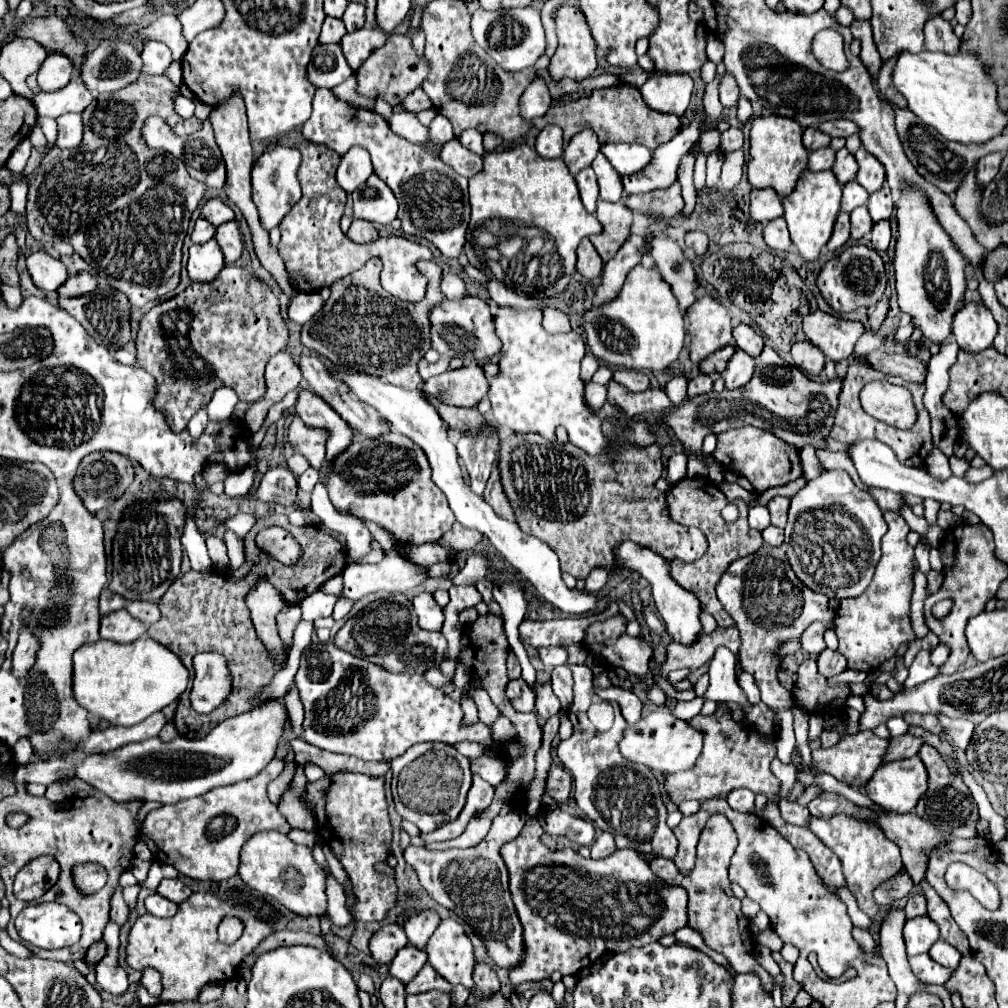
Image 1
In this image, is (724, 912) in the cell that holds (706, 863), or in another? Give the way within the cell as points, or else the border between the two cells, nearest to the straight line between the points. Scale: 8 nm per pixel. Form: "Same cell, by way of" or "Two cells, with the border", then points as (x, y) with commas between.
Same cell, by way of (723, 910)

